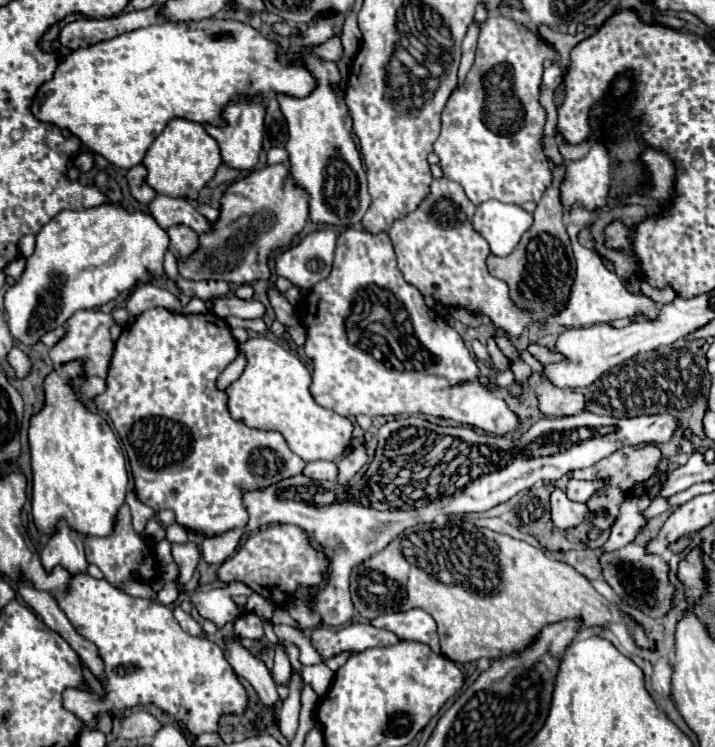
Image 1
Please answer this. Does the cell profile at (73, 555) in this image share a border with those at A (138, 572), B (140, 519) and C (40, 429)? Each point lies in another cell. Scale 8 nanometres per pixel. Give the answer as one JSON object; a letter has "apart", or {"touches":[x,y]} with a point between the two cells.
{"A":{"touches":[84,550]},"B":"apart","C":{"touches":[68,525]}}

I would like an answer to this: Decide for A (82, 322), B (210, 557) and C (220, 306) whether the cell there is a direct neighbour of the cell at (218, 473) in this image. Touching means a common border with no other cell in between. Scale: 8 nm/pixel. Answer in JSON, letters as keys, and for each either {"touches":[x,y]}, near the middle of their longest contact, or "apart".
{"A":{"touches":[109,359]},"B":{"touches":[215,536]},"C":{"touches":[216,314]}}

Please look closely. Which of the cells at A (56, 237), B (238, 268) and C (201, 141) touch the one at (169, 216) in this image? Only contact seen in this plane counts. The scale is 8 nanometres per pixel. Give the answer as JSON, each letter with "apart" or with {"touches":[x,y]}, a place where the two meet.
{"A":{"touches":[155,220]},"B":{"touches":[206,231]},"C":{"touches":[172,196]}}

